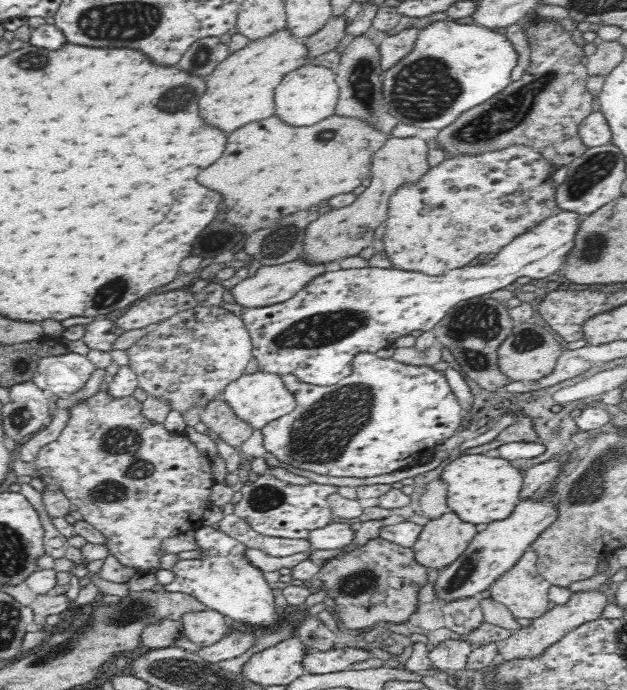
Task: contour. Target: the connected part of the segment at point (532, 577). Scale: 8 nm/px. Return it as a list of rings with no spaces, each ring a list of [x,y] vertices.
[[[527,550],[490,588],[495,602],[506,605],[516,618],[538,618],[548,612],[548,582],[537,569],[537,557]]]

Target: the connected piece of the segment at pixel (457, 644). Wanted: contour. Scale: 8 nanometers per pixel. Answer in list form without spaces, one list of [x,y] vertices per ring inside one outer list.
[[[449,639],[440,642],[438,646],[429,647],[428,656],[437,670],[449,673],[464,670],[472,651],[472,646],[467,641]]]

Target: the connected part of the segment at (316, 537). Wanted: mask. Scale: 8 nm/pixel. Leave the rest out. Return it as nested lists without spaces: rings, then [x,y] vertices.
[[[331,522],[324,528],[316,528],[310,532],[308,539],[311,549],[334,550],[345,548],[354,540],[354,530],[348,523]]]

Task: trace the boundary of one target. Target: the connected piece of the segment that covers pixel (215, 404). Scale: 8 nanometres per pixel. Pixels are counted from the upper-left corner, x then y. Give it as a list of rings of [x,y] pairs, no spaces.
[[[221,397],[215,398],[204,409],[200,409],[199,416],[199,422],[205,424],[212,434],[237,449],[252,436],[253,428],[250,424],[240,420]]]

